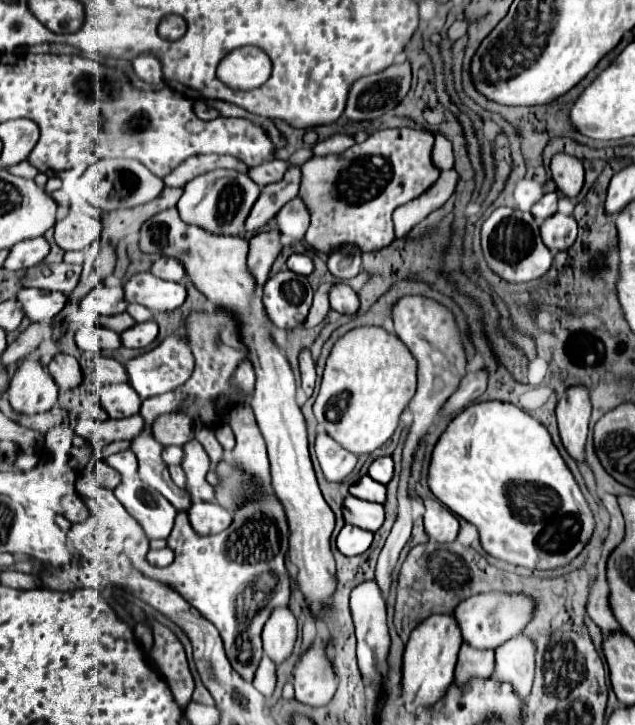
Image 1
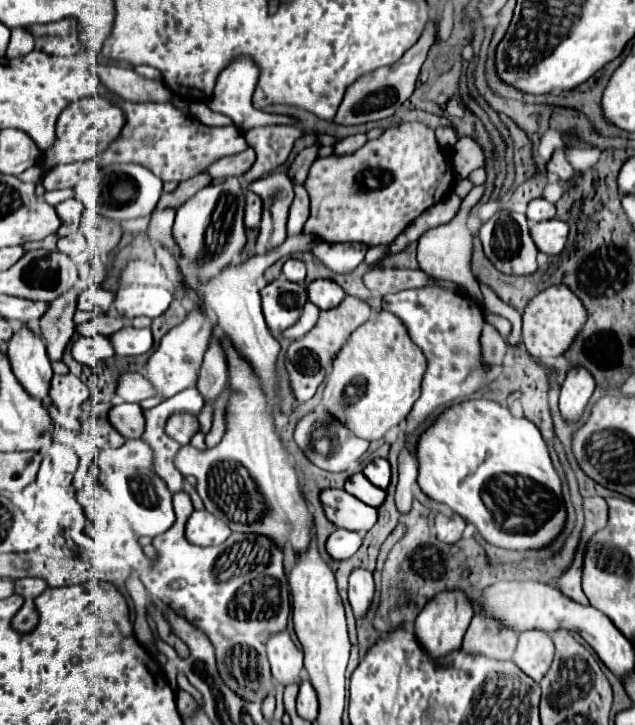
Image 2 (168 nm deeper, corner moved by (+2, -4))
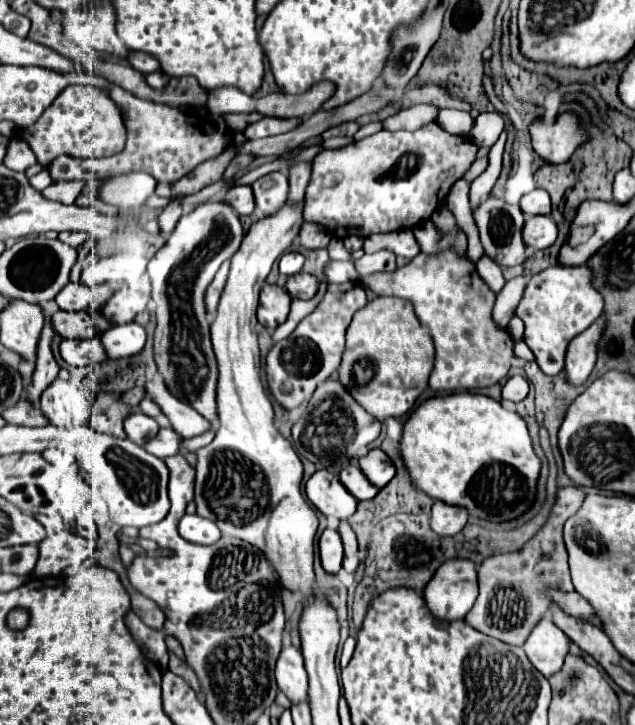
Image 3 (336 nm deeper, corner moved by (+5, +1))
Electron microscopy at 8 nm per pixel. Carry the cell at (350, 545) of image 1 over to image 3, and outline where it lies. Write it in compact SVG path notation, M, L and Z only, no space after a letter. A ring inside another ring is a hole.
M327 528L321 534L319 540L319 552L321 552L321 564L329 574L337 574L341 570L341 562L343 562L343 544L341 544L341 536L337 530Z

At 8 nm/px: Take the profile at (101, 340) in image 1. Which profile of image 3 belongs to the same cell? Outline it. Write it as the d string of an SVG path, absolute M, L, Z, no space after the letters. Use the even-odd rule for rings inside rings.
M99 338L64 339L59 344L59 354L71 366L87 366L91 363L103 362L107 358Z

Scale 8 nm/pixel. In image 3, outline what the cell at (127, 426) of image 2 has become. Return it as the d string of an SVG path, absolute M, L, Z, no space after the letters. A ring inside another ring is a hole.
M135 412L125 420L127 438L133 440L135 444L145 442L145 438L153 438L153 434L157 434L157 430L159 430L159 424L141 412Z

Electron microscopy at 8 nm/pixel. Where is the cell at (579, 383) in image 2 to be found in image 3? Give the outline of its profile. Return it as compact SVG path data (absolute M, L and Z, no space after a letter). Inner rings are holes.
M601 314L585 332L571 340L565 358L569 382L581 384L591 374L597 360L597 338L601 338L601 330L605 330L605 314Z

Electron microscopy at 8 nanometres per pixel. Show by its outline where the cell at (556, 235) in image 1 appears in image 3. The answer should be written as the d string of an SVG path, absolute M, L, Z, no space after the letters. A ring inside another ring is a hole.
M537 216L537 218L527 218L525 226L521 230L523 242L527 248L543 250L549 248L555 238L557 238L557 226L551 216Z

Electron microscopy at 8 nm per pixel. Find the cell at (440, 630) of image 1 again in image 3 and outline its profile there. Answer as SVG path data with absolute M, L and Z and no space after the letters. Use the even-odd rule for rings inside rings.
M449 558L437 568L437 574L425 586L423 596L435 618L459 620L471 610L477 598L475 562L467 558Z

